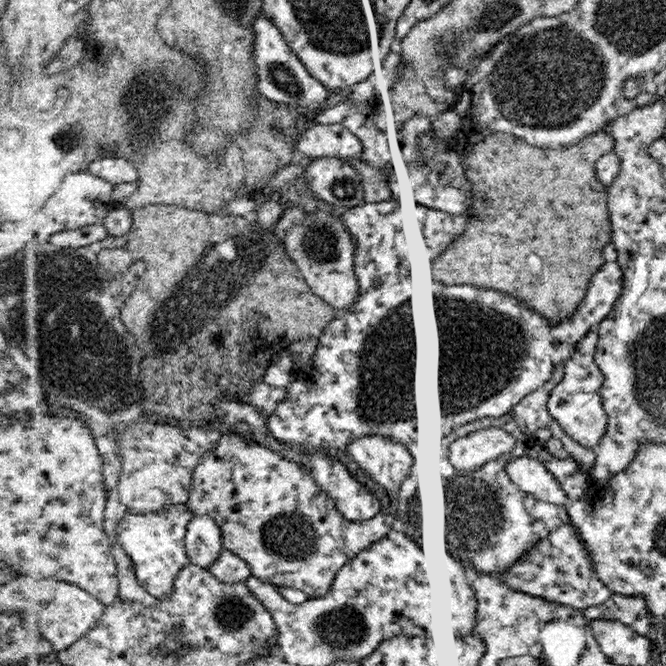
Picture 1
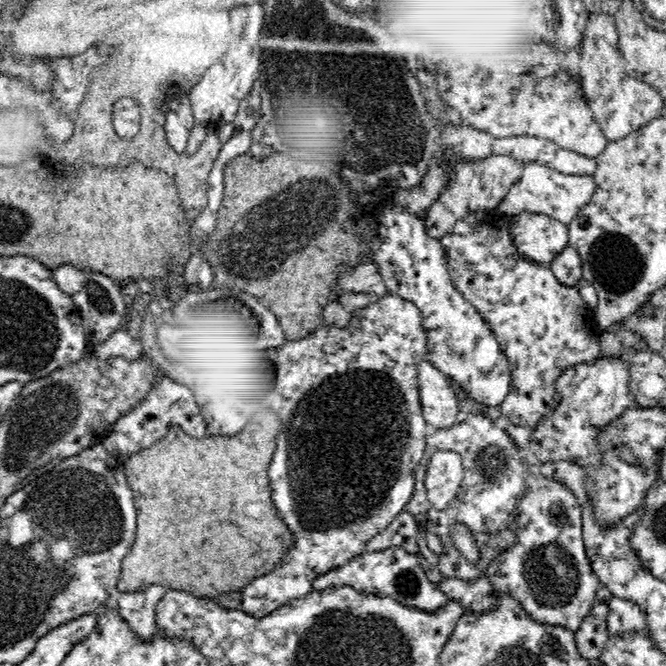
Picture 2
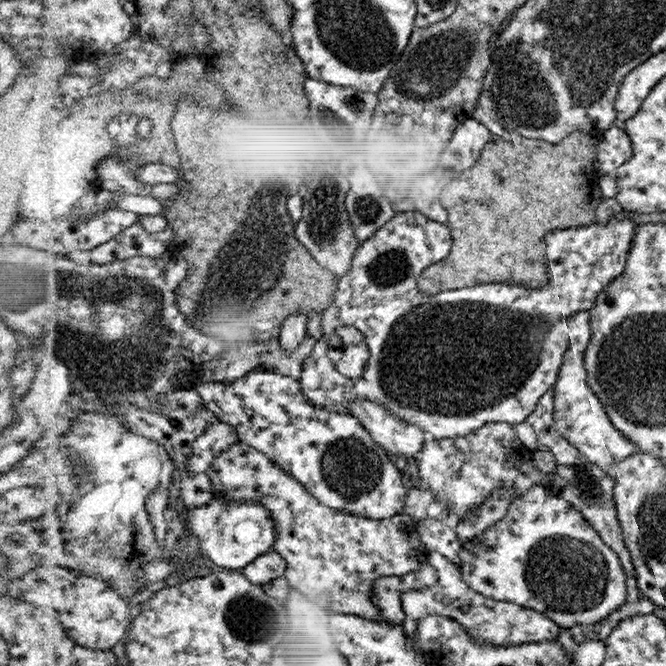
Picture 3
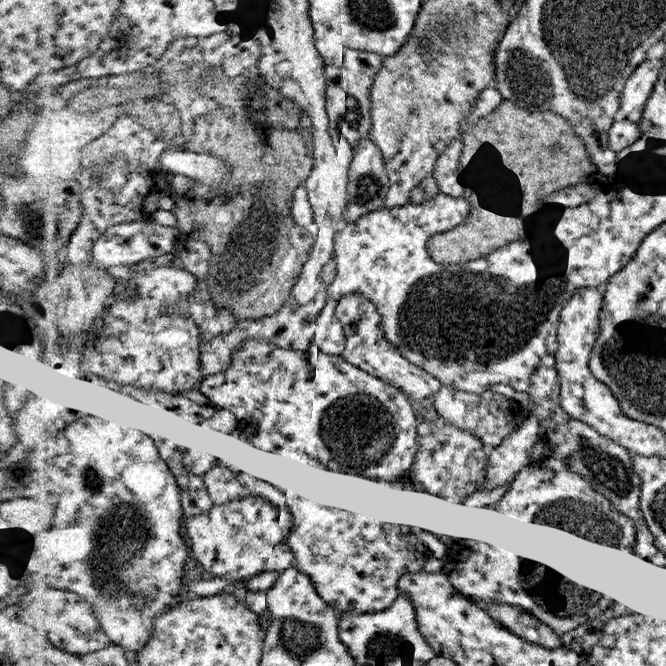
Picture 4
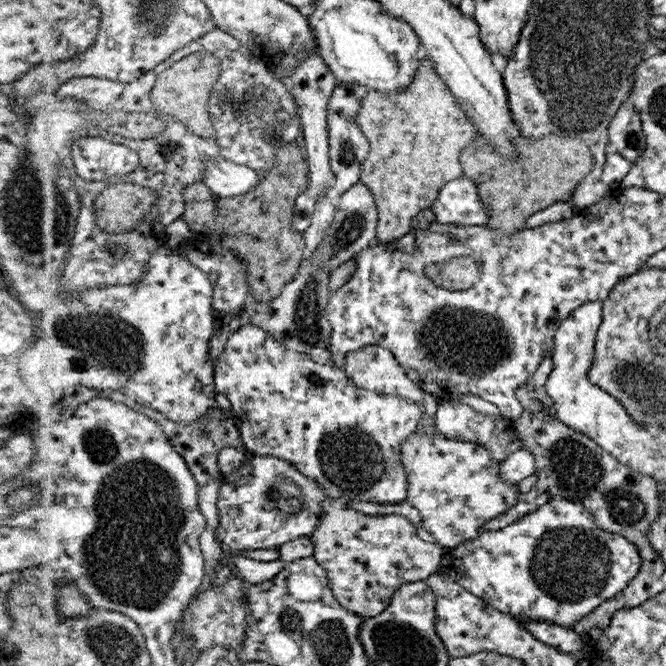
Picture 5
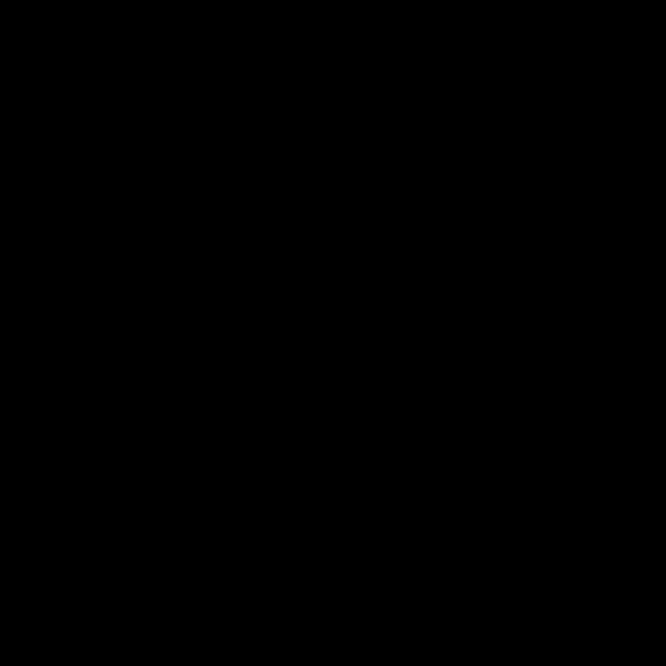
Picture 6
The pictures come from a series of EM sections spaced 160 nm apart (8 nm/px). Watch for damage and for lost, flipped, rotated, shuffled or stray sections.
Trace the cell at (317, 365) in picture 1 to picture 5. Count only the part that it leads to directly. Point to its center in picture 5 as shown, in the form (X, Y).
(487, 341)

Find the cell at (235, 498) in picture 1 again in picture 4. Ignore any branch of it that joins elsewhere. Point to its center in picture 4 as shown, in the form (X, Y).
(356, 556)

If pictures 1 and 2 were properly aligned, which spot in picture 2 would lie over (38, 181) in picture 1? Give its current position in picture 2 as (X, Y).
(196, 44)

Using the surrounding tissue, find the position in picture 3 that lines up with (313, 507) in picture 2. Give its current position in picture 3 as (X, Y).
(511, 334)

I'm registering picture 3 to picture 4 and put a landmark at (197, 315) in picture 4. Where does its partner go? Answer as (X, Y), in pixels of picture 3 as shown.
(198, 323)

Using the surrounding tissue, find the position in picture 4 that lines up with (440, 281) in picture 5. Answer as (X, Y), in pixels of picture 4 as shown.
(447, 257)

